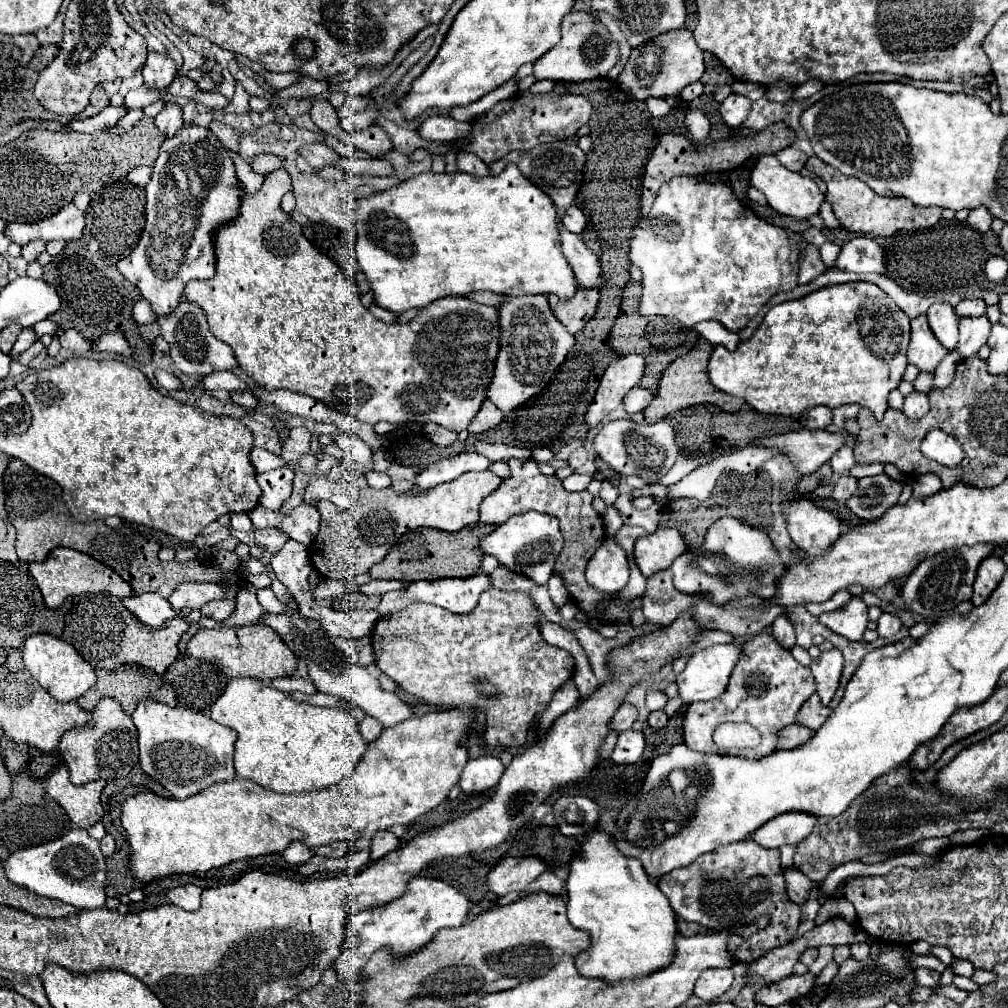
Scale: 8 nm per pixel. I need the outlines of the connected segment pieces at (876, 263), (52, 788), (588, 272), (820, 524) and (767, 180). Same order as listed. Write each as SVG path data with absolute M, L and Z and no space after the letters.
M859 236L849 240L843 248L841 254L835 262L839 270L845 272L875 272L875 274L885 274L885 250L867 236Z
M65 766L51 772L47 778L47 794L57 800L67 816L83 830L93 826L103 816L101 806L101 790L105 786L105 780L95 780L83 786L75 786L69 782L69 770Z
M561 228L561 248L577 276L579 286L581 288L601 288L601 262L583 244L583 240L577 234Z
M807 498L785 502L783 512L791 540L809 556L821 556L841 536L839 520Z
M773 154L761 156L757 160L757 164L755 164L753 172L751 172L751 184L767 196L769 206L773 206L779 214L799 218L799 220L817 216L819 208L821 208L821 204L825 200L825 194L819 190L819 186L809 176L787 170Z

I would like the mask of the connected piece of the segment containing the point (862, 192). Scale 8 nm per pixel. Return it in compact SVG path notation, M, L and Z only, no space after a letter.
M817 156L809 158L805 168L825 180L827 202L831 204L835 216L841 220L843 228L847 228L851 232L869 234L869 236L877 236L877 238L889 238L899 230L907 230L907 232L925 230L925 228L935 226L941 220L941 208L937 208L937 206L923 208L923 206L915 206L911 200L905 200L905 198L879 196L865 182L851 178L851 176L843 176L841 172L837 172L835 168L831 168L823 160L819 160Z

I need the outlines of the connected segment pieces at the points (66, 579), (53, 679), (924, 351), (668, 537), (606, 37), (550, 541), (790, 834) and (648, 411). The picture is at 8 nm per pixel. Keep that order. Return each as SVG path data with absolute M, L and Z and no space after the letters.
M55 548L55 550L51 550L51 554L47 556L45 562L31 562L29 572L35 578L39 590L43 594L43 598L45 598L45 604L49 608L61 606L67 596L85 594L85 592L105 592L105 594L113 594L117 598L133 596L133 588L127 582L123 582L121 576L117 576L109 566L93 560L87 554L71 550L71 548Z
M51 634L29 636L23 644L23 662L31 676L59 702L73 702L95 684L93 666L87 664L71 644Z
M921 314L911 320L911 344L907 348L907 360L909 364L915 364L919 370L933 372L937 364L947 356L947 348L935 340L927 316Z
M659 528L649 536L643 536L635 542L633 558L643 576L653 576L655 572L667 570L675 556L689 552L681 532L677 528Z
M569 12L563 18L561 24L563 30L563 38L561 42L551 48L549 52L545 52L533 68L533 76L537 80L549 78L555 82L585 82L585 80L595 80L599 76L607 76L607 72L619 64L621 52L619 52L619 44L611 40L609 30L591 14L587 12Z
M525 512L511 516L505 524L501 524L497 530L493 530L479 542L479 550L483 554L495 556L499 564L503 564L507 570L523 574L537 584L547 584L547 580L553 574L553 564L561 548L563 548L563 536L559 530L559 522L553 516L541 512Z
M787 812L759 826L747 838L763 848L781 848L785 844L799 844L801 840L807 838L807 832L811 832L815 820L817 820L815 816L807 816L805 812L793 812L793 814Z
M703 338L703 340L699 340L699 344L695 348L691 348L691 352L687 352L685 356L679 356L677 360L673 360L665 368L665 372L661 376L661 382L659 382L659 390L655 394L655 400L643 410L647 424L655 424L655 422L667 418L669 414L673 414L677 410L697 406L697 404L713 404L713 406L719 406L725 412L737 412L745 404L743 398L723 394L709 382L709 378L707 378L707 362L711 358L711 352L713 352L713 344L709 344Z

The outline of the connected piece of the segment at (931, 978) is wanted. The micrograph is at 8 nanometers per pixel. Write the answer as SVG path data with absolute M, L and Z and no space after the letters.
M915 968L915 982L921 984L921 986L933 988L933 986L937 986L939 978L941 978L941 974L935 972L935 970L929 970L929 968Z

